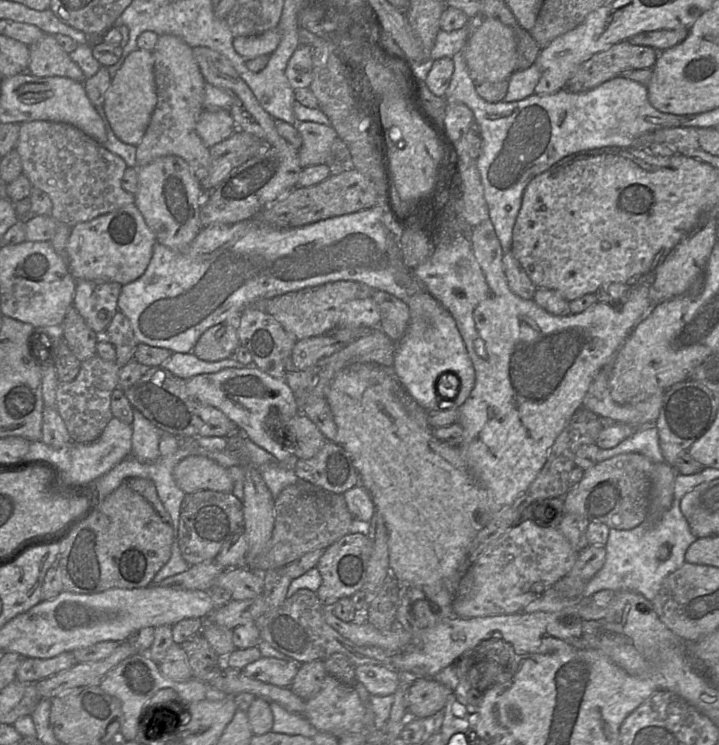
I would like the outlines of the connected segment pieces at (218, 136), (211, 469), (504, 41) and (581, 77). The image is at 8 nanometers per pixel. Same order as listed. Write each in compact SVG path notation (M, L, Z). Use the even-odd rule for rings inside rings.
M204 109L196 124L198 135L208 148L228 138L234 130L229 110Z
M188 456L173 469L176 485L185 493L201 490L233 491L233 480L227 468L202 456Z
M483 18L475 23L461 50L471 78L477 81L500 82L516 71L517 50L513 30L495 18Z
M623 41L583 62L564 89L572 93L591 90L631 69L653 68L659 53L653 47Z

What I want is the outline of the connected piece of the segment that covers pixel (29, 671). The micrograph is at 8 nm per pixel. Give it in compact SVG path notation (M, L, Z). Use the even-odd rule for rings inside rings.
M63 652L48 659L24 658L16 670L16 680L36 683L64 672L77 663L72 652Z

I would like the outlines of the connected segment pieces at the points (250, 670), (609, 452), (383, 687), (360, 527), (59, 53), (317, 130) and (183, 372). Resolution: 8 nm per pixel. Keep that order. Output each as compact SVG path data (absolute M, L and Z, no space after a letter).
M260 657L248 664L242 672L249 678L261 682L288 687L292 683L300 665L274 657Z
M654 425L636 427L635 432L617 446L605 450L602 460L626 453L639 453L655 463L664 462L663 453L659 445L659 434Z
M364 664L355 667L355 680L360 682L371 695L393 694L399 686L399 673L387 666Z
M356 485L344 492L343 497L353 517L350 533L362 533L368 536L369 522L375 512L375 506L368 491L362 485Z
M44 34L29 46L28 69L37 77L60 76L83 83L86 78L80 67L58 44L54 35Z
M296 121L295 128L303 138L299 149L300 165L303 168L324 164L330 154L331 146L338 137L332 125L320 124L312 121Z
M172 353L160 367L168 370L174 376L187 380L200 374L214 373L224 368L244 368L254 365L243 365L230 357L218 361L204 361L193 353Z

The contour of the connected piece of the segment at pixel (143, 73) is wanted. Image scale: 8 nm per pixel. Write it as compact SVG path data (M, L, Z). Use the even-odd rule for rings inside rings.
M138 48L125 58L105 95L104 110L115 135L122 142L137 146L148 128L156 104L154 56L151 51Z

